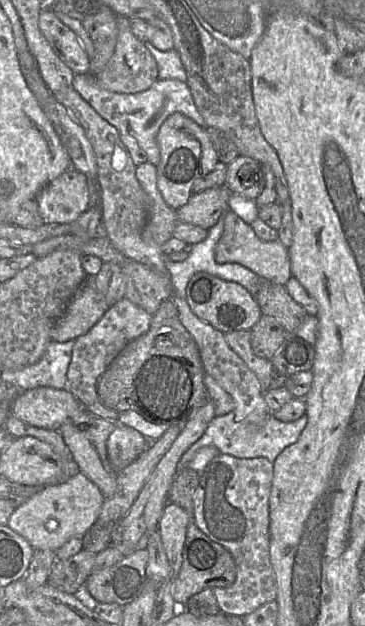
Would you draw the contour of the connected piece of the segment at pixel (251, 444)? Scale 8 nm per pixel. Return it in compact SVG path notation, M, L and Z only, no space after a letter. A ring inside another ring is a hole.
M230 412L222 416L215 416L209 423L204 434L183 454L177 466L177 473L187 467L196 452L204 446L215 446L220 453L229 454L238 458L264 457L273 462L278 455L289 445L295 443L308 422L304 414L298 420L283 422L271 414L264 424L252 424L244 421Z

